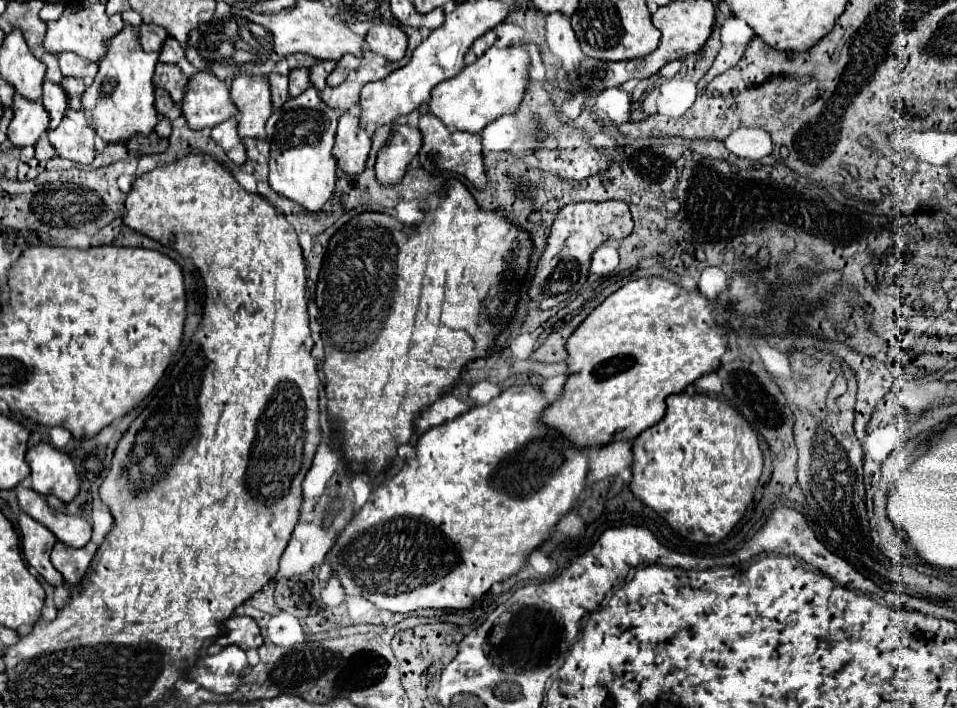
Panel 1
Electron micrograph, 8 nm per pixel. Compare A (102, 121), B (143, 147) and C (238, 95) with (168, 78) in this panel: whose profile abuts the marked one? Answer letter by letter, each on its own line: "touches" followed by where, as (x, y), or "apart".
A: touches (154, 75)
B: apart
C: apart

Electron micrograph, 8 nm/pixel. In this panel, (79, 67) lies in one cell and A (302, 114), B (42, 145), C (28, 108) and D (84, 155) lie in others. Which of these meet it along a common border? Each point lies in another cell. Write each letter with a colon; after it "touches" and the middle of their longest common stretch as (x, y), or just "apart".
A: apart
B: apart
C: apart
D: apart

